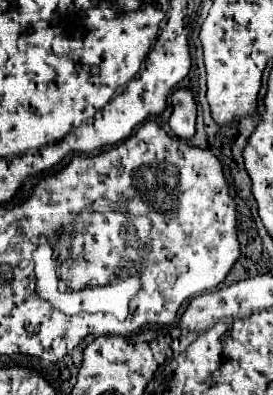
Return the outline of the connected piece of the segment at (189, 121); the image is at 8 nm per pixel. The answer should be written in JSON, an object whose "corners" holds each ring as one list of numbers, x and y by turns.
{"corners":[[177,89,171,97,173,113,169,117,169,125,173,133,181,139,191,139,195,135,195,119,197,119,197,105,193,99,191,89]]}

